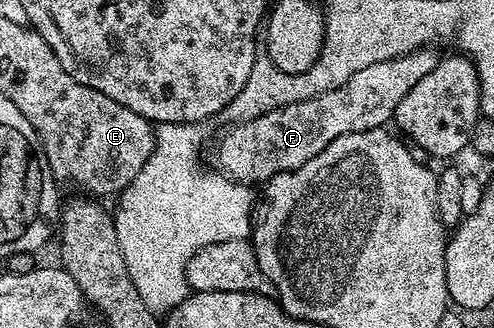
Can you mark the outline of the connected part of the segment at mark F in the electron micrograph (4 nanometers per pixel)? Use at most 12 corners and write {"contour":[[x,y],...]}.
{"contour":[[432,48],[245,118],[216,142],[236,182],[297,170],[350,132],[387,127],[434,72]]}

